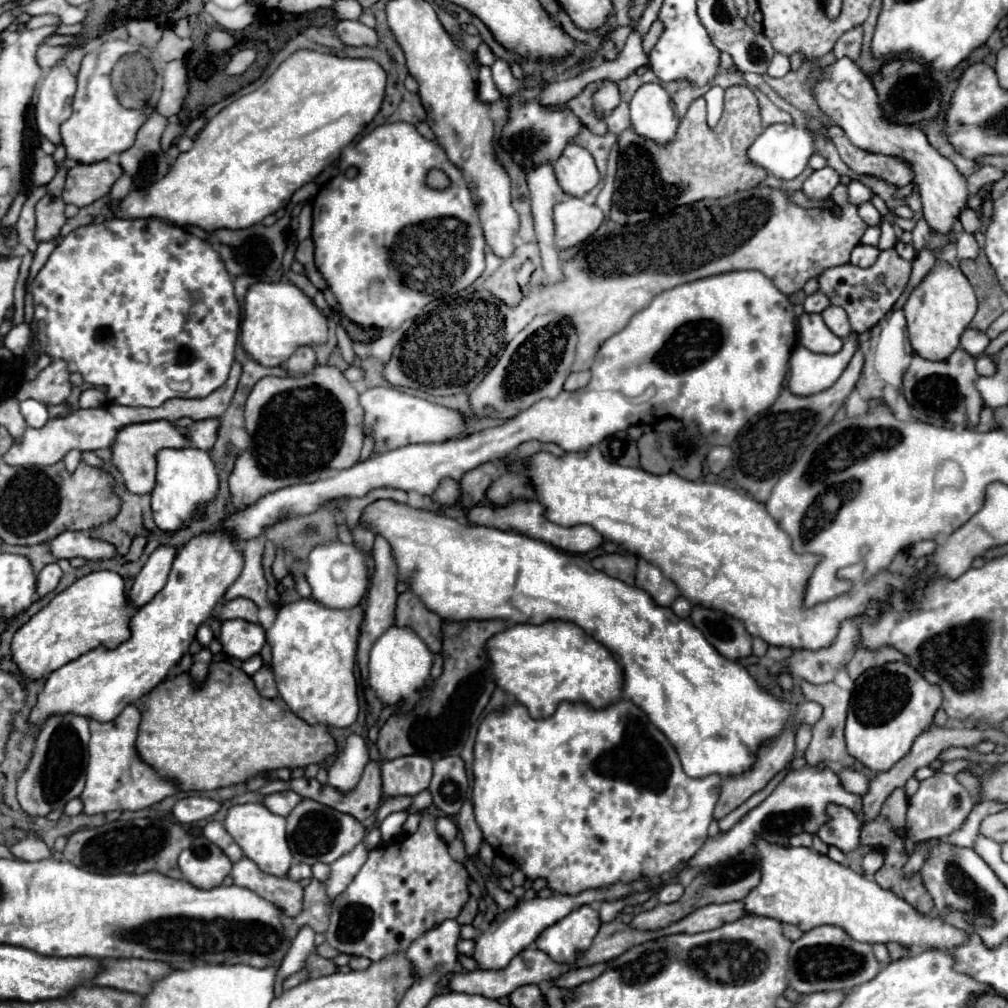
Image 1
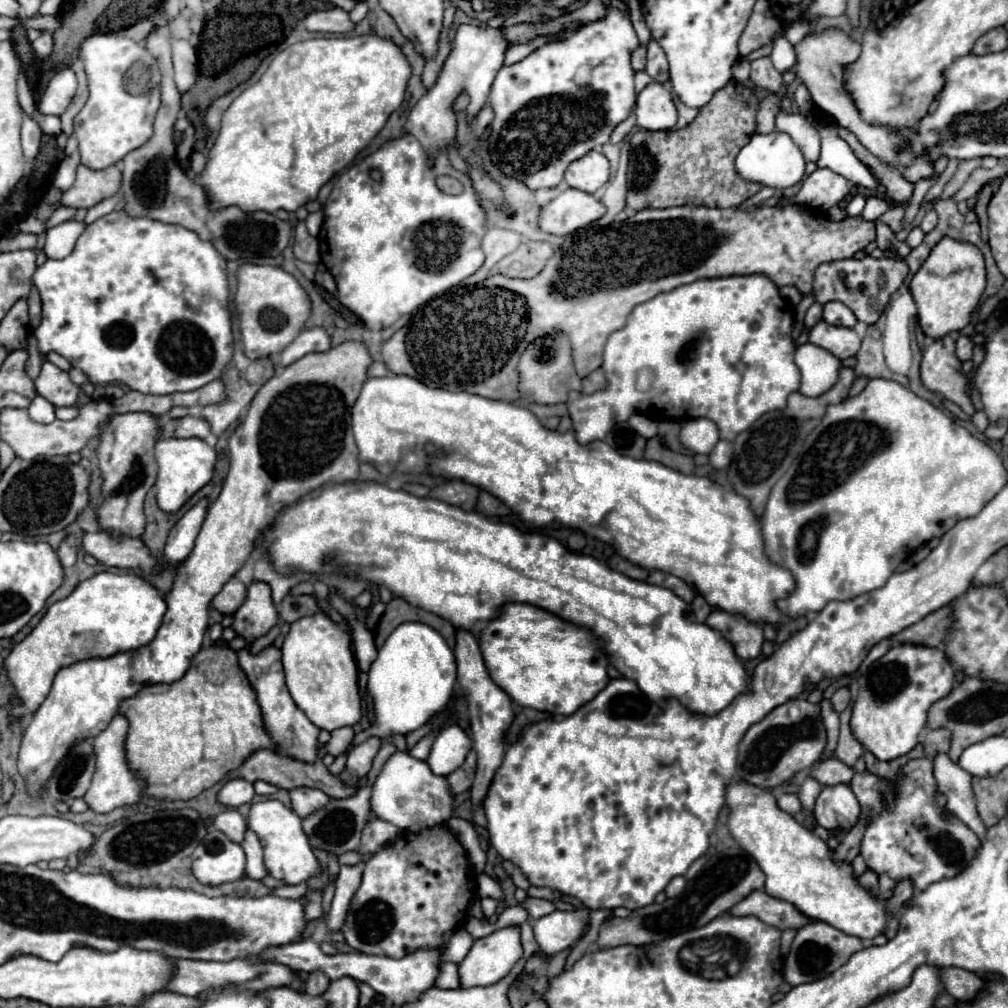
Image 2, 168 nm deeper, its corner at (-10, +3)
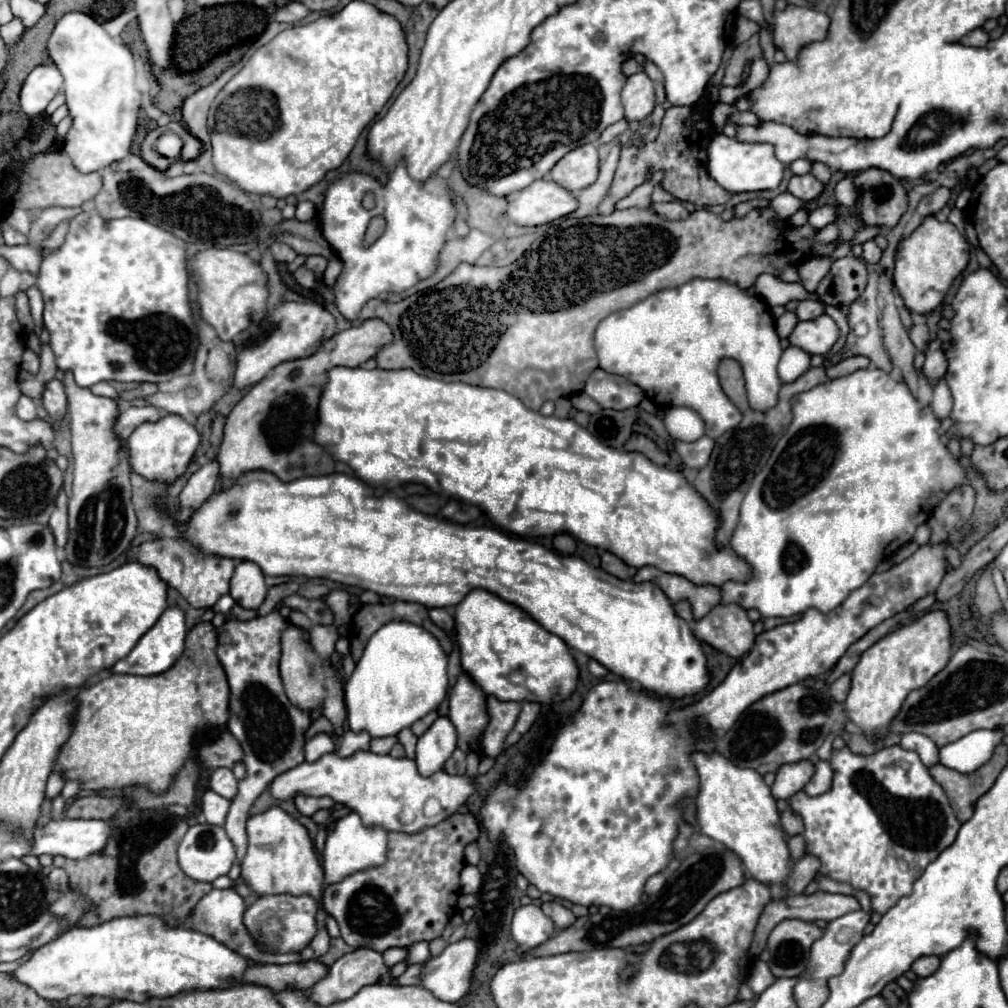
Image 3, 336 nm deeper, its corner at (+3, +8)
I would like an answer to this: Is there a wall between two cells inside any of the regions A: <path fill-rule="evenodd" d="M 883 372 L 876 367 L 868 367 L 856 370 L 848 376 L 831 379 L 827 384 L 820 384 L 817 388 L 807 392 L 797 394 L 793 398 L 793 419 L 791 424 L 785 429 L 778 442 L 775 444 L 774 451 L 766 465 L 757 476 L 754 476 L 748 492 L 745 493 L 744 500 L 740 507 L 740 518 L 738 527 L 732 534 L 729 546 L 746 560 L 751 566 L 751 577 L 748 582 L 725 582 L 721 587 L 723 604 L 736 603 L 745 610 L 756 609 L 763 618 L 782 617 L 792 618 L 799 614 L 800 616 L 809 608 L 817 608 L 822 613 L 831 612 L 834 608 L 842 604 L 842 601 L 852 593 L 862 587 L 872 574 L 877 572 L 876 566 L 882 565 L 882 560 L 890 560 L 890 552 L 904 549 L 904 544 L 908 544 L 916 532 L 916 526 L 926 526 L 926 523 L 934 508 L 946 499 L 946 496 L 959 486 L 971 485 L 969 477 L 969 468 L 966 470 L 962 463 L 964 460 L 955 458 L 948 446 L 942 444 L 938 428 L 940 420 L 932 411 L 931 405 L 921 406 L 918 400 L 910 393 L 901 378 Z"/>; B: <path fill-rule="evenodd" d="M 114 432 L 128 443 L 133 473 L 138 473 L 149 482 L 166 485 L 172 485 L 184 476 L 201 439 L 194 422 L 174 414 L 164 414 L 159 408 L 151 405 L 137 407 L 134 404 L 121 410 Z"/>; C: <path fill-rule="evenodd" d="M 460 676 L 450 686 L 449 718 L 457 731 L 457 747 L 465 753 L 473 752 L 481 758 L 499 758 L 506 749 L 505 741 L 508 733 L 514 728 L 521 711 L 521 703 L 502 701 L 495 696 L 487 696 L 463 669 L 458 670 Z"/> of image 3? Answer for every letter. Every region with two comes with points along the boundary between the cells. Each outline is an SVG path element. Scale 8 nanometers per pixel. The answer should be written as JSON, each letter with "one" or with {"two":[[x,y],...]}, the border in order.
{"A":"one","B":{"two":[[164,416],[156,421],[140,423],[125,441]]},"C":{"two":[[487,696],[488,722],[479,738],[479,746],[487,756]]}}

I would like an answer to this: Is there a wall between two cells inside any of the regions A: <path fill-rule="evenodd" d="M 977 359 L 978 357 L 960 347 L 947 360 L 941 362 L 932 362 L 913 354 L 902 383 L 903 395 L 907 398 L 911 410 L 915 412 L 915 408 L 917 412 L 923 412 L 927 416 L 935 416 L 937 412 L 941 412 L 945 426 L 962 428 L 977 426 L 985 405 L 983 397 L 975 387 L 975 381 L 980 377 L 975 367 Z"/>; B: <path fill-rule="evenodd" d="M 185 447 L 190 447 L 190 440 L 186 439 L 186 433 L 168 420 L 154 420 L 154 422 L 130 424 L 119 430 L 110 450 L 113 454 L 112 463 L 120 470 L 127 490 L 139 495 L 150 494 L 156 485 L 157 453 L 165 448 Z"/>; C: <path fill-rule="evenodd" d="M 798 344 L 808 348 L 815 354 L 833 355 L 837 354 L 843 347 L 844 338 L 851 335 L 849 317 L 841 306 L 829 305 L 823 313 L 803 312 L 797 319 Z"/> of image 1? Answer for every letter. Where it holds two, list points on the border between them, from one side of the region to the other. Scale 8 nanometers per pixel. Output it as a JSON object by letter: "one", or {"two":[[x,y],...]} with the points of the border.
{"A":"one","B":"one","C":{"two":[[821,313],[820,315],[824,323],[843,339]]}}

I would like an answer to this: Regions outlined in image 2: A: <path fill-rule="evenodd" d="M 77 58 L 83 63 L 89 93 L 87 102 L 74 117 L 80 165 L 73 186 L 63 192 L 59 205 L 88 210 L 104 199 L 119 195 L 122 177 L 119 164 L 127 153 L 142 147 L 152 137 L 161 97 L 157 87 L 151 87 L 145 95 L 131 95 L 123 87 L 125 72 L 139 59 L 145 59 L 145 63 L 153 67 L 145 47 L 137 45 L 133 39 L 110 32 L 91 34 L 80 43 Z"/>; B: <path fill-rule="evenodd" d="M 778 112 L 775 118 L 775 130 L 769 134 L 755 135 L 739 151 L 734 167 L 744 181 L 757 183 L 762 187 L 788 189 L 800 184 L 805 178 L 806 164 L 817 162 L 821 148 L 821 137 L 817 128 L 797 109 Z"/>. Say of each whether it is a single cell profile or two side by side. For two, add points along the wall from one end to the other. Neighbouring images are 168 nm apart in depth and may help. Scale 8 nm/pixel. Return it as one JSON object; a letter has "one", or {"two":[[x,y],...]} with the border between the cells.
{"A":{"two":[[80,164],[85,164],[94,169],[102,169],[111,164],[118,164]]},"B":{"two":[[775,130],[784,132],[793,141],[806,163]]}}

